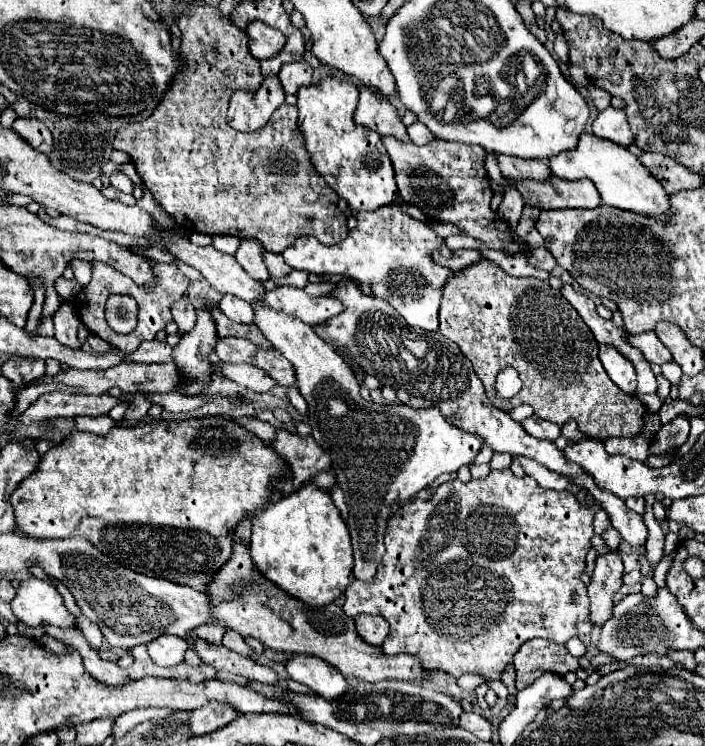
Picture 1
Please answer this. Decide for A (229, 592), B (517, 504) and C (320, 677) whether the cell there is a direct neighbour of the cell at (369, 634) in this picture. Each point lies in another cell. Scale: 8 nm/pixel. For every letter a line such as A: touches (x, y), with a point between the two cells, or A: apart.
A: touches (361, 636)
B: touches (383, 619)
C: apart

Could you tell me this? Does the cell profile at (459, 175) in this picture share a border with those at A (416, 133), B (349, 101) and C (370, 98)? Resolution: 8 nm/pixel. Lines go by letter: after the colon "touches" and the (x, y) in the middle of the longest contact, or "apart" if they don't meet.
A: touches (420, 145)
B: touches (392, 165)
C: touches (395, 138)

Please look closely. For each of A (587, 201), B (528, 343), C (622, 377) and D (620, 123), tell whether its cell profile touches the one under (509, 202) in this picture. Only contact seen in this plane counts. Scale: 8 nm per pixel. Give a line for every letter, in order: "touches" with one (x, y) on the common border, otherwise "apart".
A: touches (517, 191)
B: apart
C: apart
D: apart

